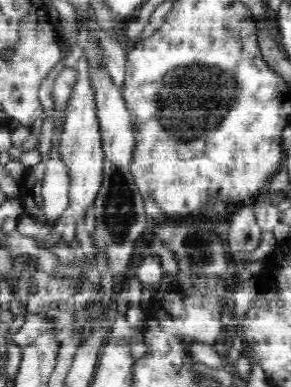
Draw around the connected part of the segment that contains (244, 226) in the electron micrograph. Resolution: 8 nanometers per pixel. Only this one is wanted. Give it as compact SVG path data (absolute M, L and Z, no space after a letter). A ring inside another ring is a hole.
M252 207L239 209L229 225L229 247L231 251L252 251L261 242L263 231L258 225Z

